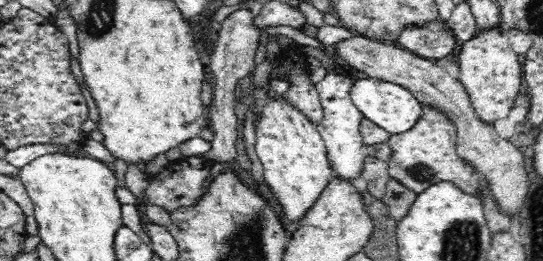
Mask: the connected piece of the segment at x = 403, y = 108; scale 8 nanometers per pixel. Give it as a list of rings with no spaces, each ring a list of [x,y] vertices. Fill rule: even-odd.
[[[376,78],[354,79],[350,97],[364,118],[388,131],[390,135],[407,132],[416,125],[423,113],[422,102],[418,101],[404,86]]]

